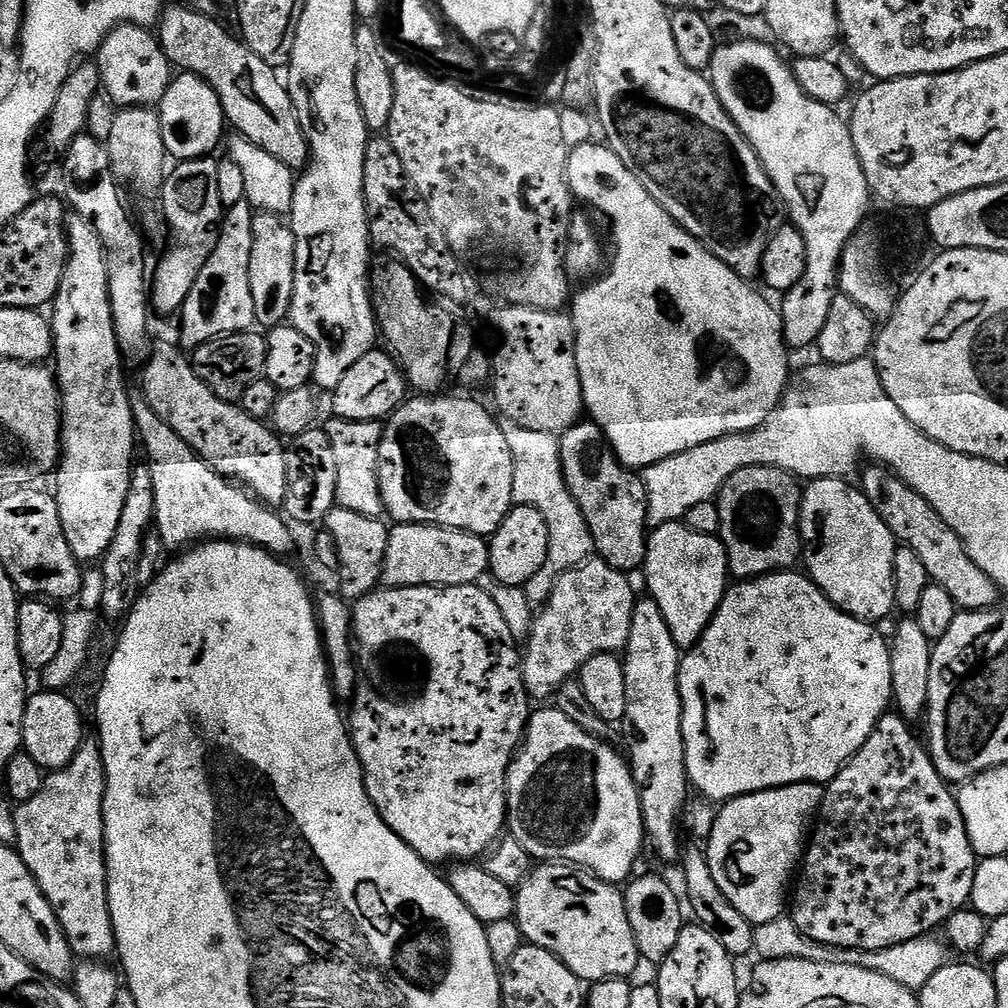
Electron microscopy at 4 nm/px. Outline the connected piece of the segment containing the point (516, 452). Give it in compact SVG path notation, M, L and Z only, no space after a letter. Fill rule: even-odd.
M506 419L500 420L500 429L502 434L506 434L506 443L510 446L510 454L514 462L512 503L513 505L530 506L534 510L538 510L538 514L542 514L542 518L546 518L546 530L550 534L548 557L544 563L544 568L538 570L538 574L534 574L534 578L530 578L530 582L523 587L529 603L533 606L542 606L548 601L548 596L552 593L552 588L556 585L556 580L560 575L569 572L571 568L577 568L578 565L583 564L585 560L593 555L594 545L590 534L590 526L586 526L586 518L582 514L578 502L570 494L568 483L564 481L559 439L538 430L526 430L526 426L518 426L518 422L510 422Z

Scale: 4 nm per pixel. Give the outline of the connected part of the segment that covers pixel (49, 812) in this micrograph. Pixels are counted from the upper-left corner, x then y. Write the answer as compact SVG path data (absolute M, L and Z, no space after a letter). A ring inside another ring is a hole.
M85 739L76 757L65 768L49 771L44 777L42 790L30 798L30 802L19 805L16 813L16 839L14 847L22 862L38 882L46 902L54 910L62 930L72 947L73 957L80 960L107 961L116 950L114 926L110 918L108 901L108 867L104 849L104 795L106 794L106 774L95 739Z

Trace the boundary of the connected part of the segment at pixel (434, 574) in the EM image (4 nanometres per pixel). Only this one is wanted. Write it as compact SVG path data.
M396 524L389 531L383 583L390 588L414 586L443 586L476 584L479 576L489 571L489 541L483 536L459 532L453 528L439 528L433 524Z

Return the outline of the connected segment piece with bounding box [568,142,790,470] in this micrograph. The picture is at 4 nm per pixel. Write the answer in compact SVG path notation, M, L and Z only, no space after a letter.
M589 142L571 149L568 154L568 185L572 188L572 195L577 201L597 208L606 219L612 223L612 244L616 247L616 257L612 260L612 269L608 273L593 279L580 293L575 293L570 304L572 329L576 332L576 361L578 374L582 382L584 407L591 423L596 424L604 432L604 438L612 447L612 454L625 468L643 470L670 458L674 454L682 454L686 450L694 450L694 446L702 446L706 442L714 442L723 436L749 432L759 424L763 424L777 404L781 396L789 387L788 355L790 349L784 342L784 327L782 318L775 303L771 304L763 291L755 292L753 285L744 280L726 262L718 259L712 253L711 247L705 246L696 237L674 222L662 206L658 206L655 198L648 193L646 186L626 170L622 158L614 154L607 143Z

